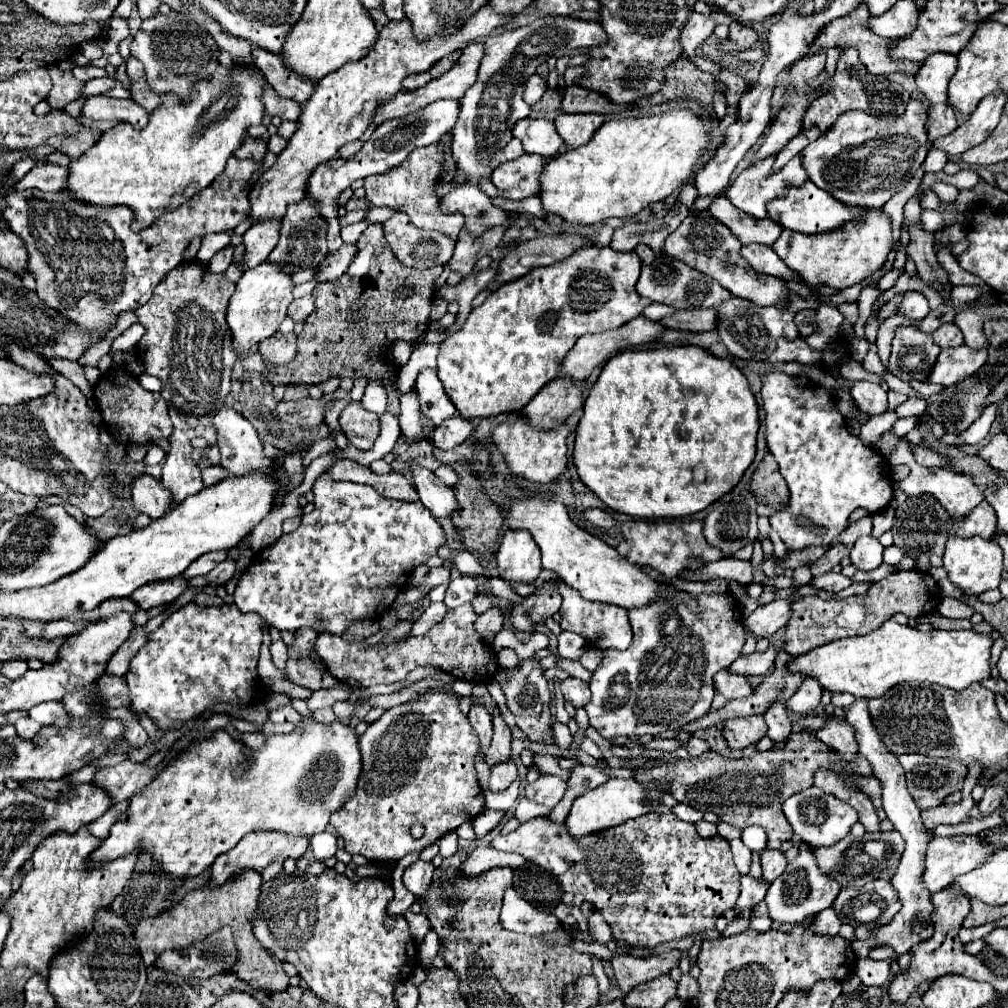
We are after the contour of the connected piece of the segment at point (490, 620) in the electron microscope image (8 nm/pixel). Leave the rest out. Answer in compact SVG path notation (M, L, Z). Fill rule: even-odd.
M491 607L491 609L489 609L489 611L485 611L483 615L479 615L479 617L477 617L477 621L475 621L477 633L481 633L479 637L483 637L483 639L485 639L487 631L497 633L497 631L503 627L505 619L507 619L507 615L505 615L505 611L503 611L503 609L499 609L499 607Z

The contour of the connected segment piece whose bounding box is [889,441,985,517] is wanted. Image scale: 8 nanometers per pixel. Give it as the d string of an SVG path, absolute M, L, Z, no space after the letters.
M900 441L889 457L891 466L897 466L900 465L900 463L904 463L909 465L909 469L911 469L911 473L909 473L903 481L897 483L897 487L899 487L905 495L909 495L909 497L931 495L931 497L935 497L951 515L955 515L955 517L965 517L965 515L969 513L969 509L977 507L977 505L985 499L985 495L973 485L971 477L953 473L953 471L945 469L945 467L931 467L931 469L929 469L929 467L921 467L921 465L915 461L913 454L909 450L908 442Z

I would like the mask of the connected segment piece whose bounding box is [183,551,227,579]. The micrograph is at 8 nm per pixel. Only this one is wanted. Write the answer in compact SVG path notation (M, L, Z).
M213 551L213 553L205 553L201 555L199 559L195 559L185 571L183 571L183 577L187 579L193 579L197 575L207 575L211 569L215 569L217 563L225 561L227 559L227 551Z

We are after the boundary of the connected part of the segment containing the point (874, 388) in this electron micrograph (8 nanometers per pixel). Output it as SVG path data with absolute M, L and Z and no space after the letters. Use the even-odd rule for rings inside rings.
M853 381L851 397L859 405L859 409L869 415L879 415L887 411L887 391L879 383Z

